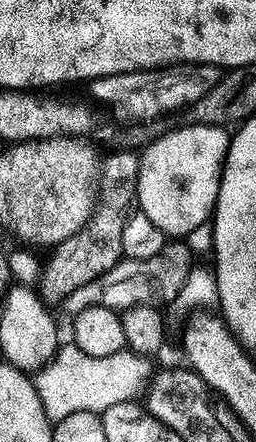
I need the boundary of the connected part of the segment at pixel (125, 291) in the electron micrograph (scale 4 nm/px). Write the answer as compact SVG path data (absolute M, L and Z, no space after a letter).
M169 253L140 261L120 259L114 267L105 271L105 275L93 279L93 283L85 283L85 287L77 287L77 291L73 291L61 302L62 308L67 308L68 314L74 315L94 305L116 311L131 309L134 305L170 306L186 283L189 263L185 258Z

